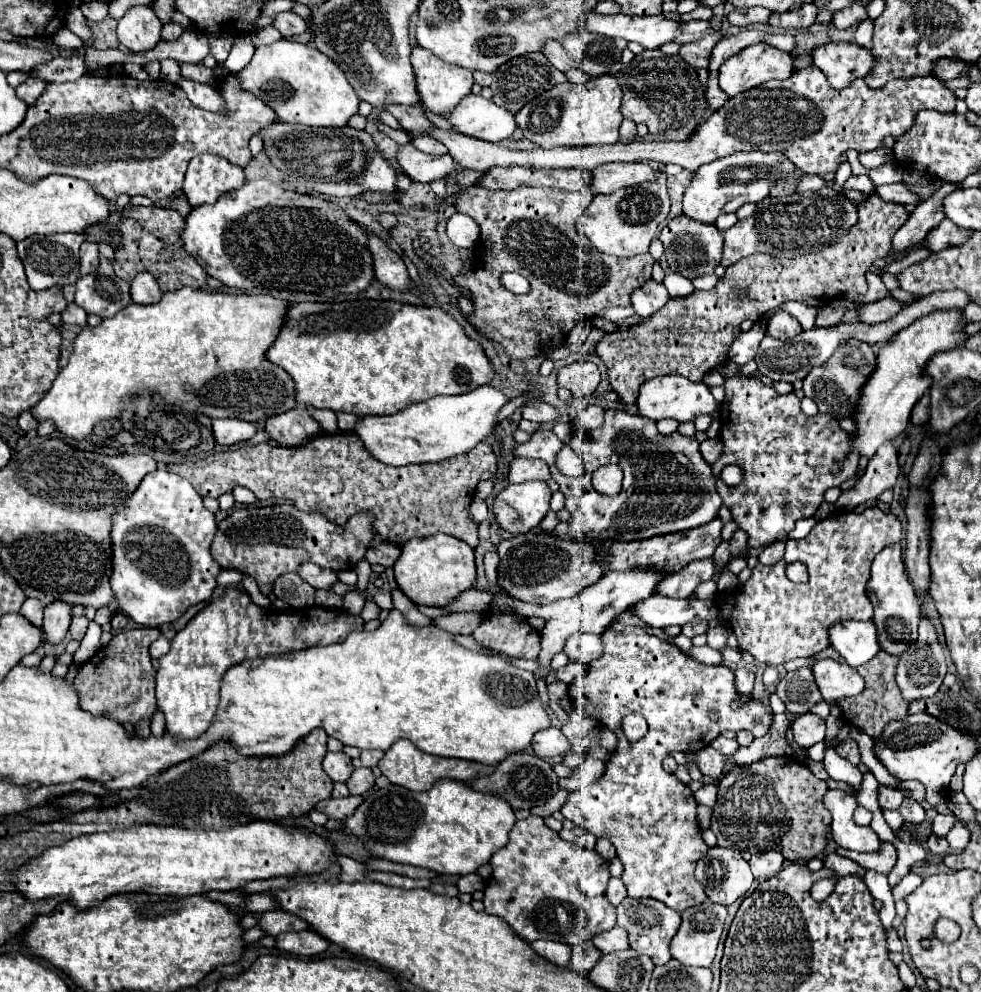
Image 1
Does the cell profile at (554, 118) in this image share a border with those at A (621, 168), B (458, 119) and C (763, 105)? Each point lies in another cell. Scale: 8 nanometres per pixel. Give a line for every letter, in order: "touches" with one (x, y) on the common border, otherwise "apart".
A: apart
B: touches (515, 120)
C: touches (578, 145)

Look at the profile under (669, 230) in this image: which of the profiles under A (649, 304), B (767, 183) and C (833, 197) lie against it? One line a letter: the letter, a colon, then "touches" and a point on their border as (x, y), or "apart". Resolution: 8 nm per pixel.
A: apart
B: touches (697, 220)
C: touches (722, 248)

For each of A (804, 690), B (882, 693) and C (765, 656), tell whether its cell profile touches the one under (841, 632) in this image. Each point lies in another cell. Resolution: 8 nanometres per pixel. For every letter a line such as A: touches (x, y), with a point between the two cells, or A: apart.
A: apart
B: touches (869, 660)
C: touches (840, 621)

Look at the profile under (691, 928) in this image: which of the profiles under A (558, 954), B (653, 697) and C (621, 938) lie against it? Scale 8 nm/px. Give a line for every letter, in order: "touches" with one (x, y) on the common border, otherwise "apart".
A: apart
B: touches (694, 905)
C: apart

